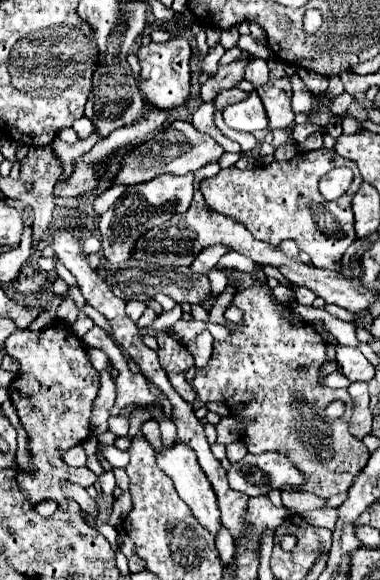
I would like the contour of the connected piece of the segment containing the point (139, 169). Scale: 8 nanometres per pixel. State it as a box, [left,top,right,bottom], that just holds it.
[116,120,224,184]

